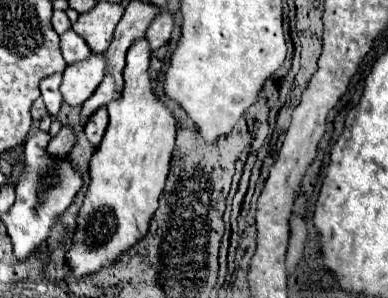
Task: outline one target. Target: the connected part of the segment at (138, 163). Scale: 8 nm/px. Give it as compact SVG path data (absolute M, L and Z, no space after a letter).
M137 40L129 52L127 52L127 66L123 70L125 76L125 88L121 92L119 100L113 100L107 104L109 110L109 126L107 132L95 150L91 162L89 162L89 188L85 194L85 200L79 208L77 228L73 234L73 246L65 254L65 260L69 268L73 270L75 278L83 278L87 274L99 272L105 266L111 266L113 260L119 260L123 252L127 252L131 246L135 246L149 228L149 220L155 214L159 196L163 192L163 184L167 180L171 152L175 146L175 118L171 112L159 102L159 98L153 94L151 80L149 80L149 44L147 40Z

